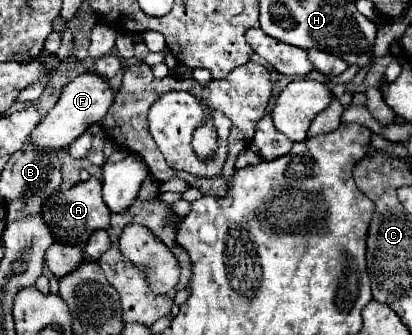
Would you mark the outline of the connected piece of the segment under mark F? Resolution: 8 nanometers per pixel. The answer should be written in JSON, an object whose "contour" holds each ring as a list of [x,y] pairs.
{"contour":[[[84,72],[78,78],[74,78],[68,86],[64,86],[60,100],[46,114],[46,118],[36,126],[30,140],[32,144],[44,148],[54,148],[54,150],[68,148],[86,128],[100,122],[108,114],[112,104],[114,104],[114,90],[110,88],[110,82],[96,72]]]}

